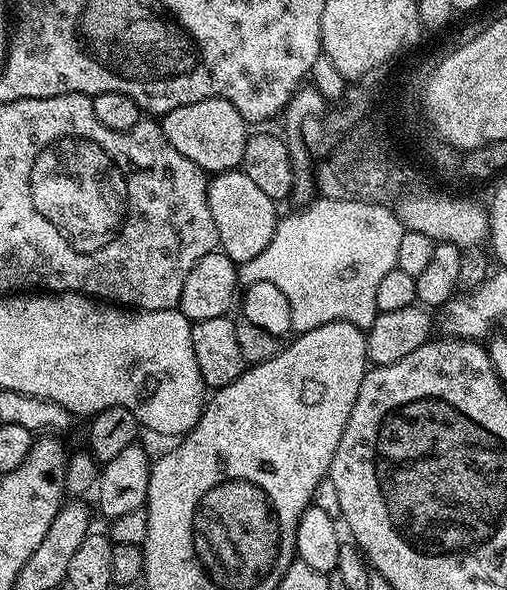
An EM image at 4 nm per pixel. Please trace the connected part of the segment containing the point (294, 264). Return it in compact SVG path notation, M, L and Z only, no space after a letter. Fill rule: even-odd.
M322 196L295 213L298 214L284 215L278 221L271 242L263 252L253 260L240 263L238 281L245 286L259 281L275 284L289 302L294 331L313 330L316 326L332 322L350 322L360 330L368 331L377 319L378 310L325 310L325 298L329 298L329 306L333 306L333 302L337 302L337 306L353 306L353 302L357 302L357 306L365 306L369 298L375 298L375 288L379 288L383 276L397 269L399 244L406 231L404 224L388 205L356 203L355 200L335 200Z

